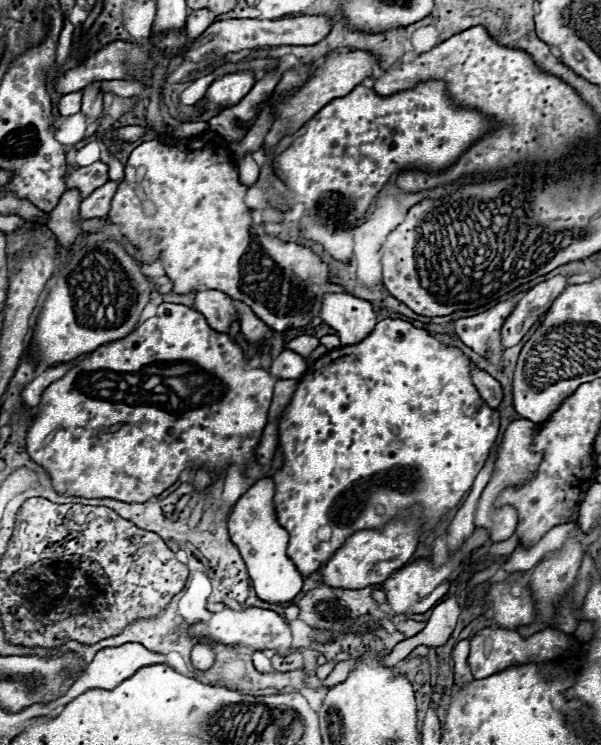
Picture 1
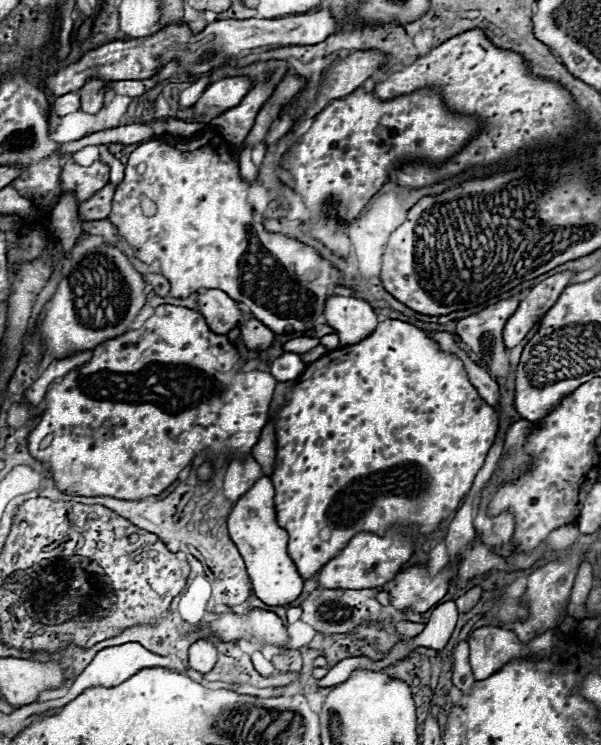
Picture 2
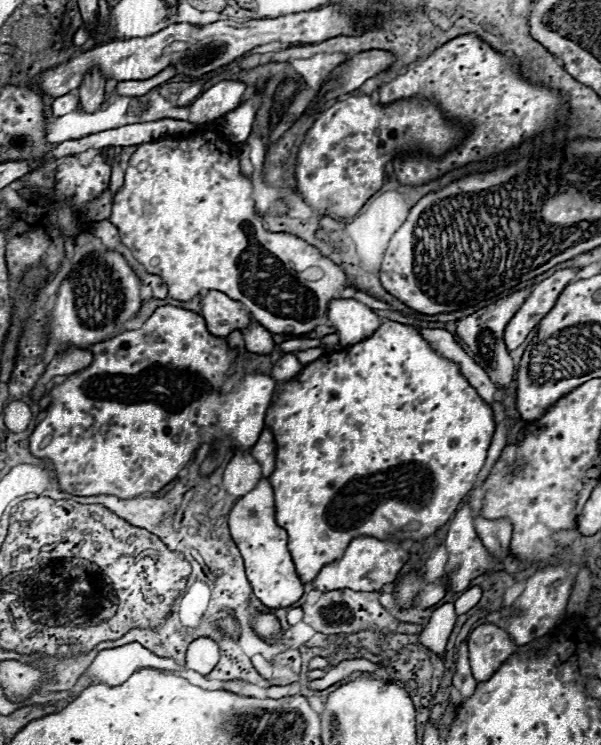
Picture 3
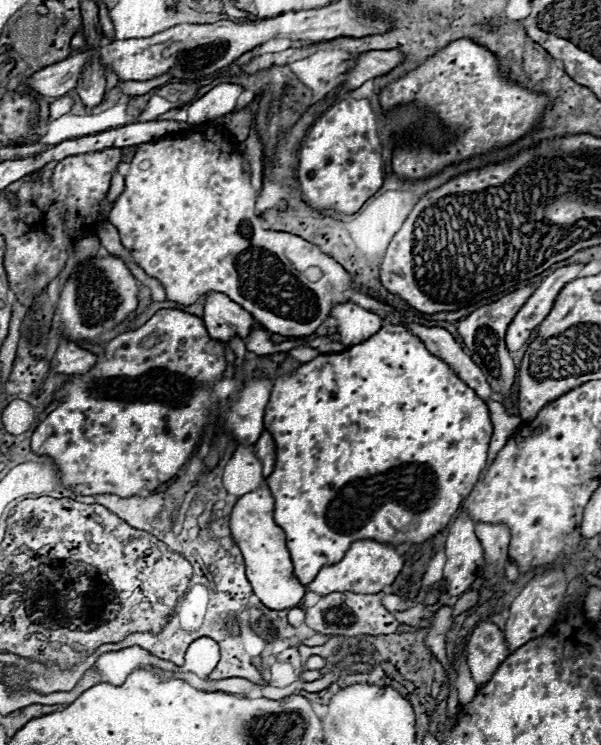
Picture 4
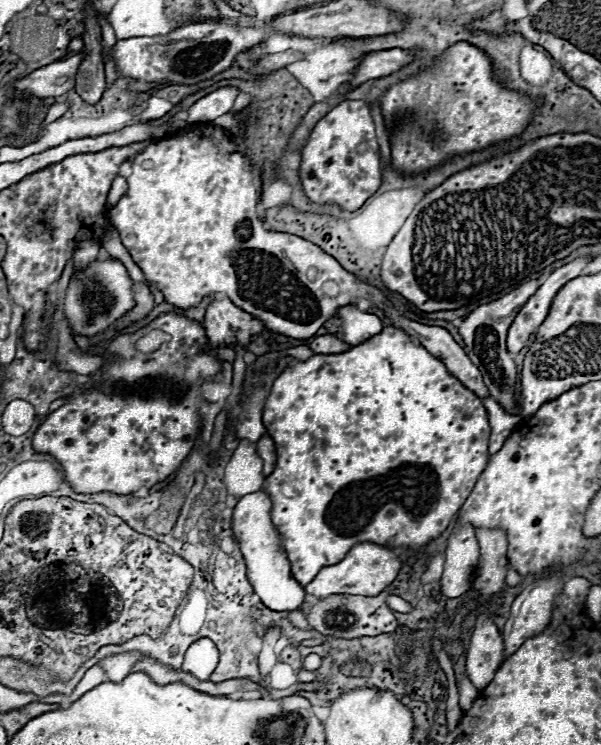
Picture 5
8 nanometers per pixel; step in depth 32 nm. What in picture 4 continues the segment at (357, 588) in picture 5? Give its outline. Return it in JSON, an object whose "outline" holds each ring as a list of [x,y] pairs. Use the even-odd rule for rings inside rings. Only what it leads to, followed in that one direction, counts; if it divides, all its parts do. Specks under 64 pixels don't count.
{"outline":[[[356,540],[356,542],[352,542],[352,546],[348,548],[346,556],[340,562],[332,564],[332,566],[324,566],[318,572],[314,582],[308,584],[308,590],[318,592],[322,596],[328,592],[346,592],[346,590],[378,594],[384,586],[388,586],[396,580],[402,566],[404,566],[404,552],[398,552],[394,544],[376,542],[376,540]]]}

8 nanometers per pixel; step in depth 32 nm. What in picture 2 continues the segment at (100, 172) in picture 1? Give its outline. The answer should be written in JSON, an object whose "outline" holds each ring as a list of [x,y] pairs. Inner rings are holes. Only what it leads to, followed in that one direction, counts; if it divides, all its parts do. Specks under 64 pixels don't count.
{"outline":[[[66,160],[64,172],[60,174],[62,192],[78,194],[78,202],[88,200],[94,192],[108,184],[108,164],[96,160],[92,166],[78,166],[74,160]]]}

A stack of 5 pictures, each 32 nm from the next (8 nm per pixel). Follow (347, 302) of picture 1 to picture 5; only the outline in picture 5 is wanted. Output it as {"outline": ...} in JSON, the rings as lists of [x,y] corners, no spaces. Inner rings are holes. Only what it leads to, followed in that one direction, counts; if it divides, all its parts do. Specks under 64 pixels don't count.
{"outline":[[[354,304],[340,306],[334,314],[334,318],[340,320],[340,330],[342,330],[342,342],[346,344],[360,344],[368,338],[372,338],[376,332],[384,328],[384,322],[370,312],[364,312],[356,308]]]}

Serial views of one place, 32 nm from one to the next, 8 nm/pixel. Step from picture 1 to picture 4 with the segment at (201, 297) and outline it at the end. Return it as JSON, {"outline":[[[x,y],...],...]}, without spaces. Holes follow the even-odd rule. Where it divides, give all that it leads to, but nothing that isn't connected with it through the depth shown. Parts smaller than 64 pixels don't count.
{"outline":[[[210,292],[206,296],[202,318],[208,328],[208,334],[214,340],[222,342],[228,342],[234,334],[246,338],[254,326],[260,326],[240,304],[220,292]]]}

